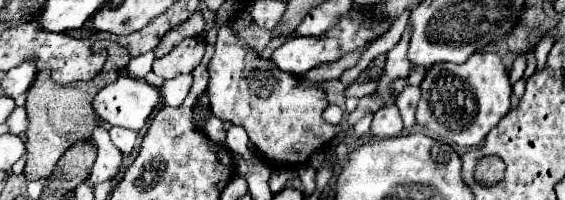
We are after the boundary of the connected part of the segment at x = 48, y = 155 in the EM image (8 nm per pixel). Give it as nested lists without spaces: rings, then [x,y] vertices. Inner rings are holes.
[[[103,40],[100,44],[104,44],[107,59],[102,67],[102,71],[88,81],[82,83],[68,83],[68,85],[58,85],[50,79],[48,71],[38,71],[32,87],[26,93],[26,113],[28,113],[28,129],[26,129],[26,147],[28,147],[28,161],[24,167],[24,177],[28,181],[32,179],[44,179],[52,175],[54,165],[58,163],[58,159],[62,157],[62,153],[76,141],[80,139],[90,139],[90,129],[100,123],[106,129],[110,129],[110,125],[102,119],[98,119],[98,115],[92,109],[92,97],[94,91],[100,91],[104,85],[112,83],[118,77],[118,71],[130,61],[130,53],[126,51],[126,47],[114,43],[114,41]]]

